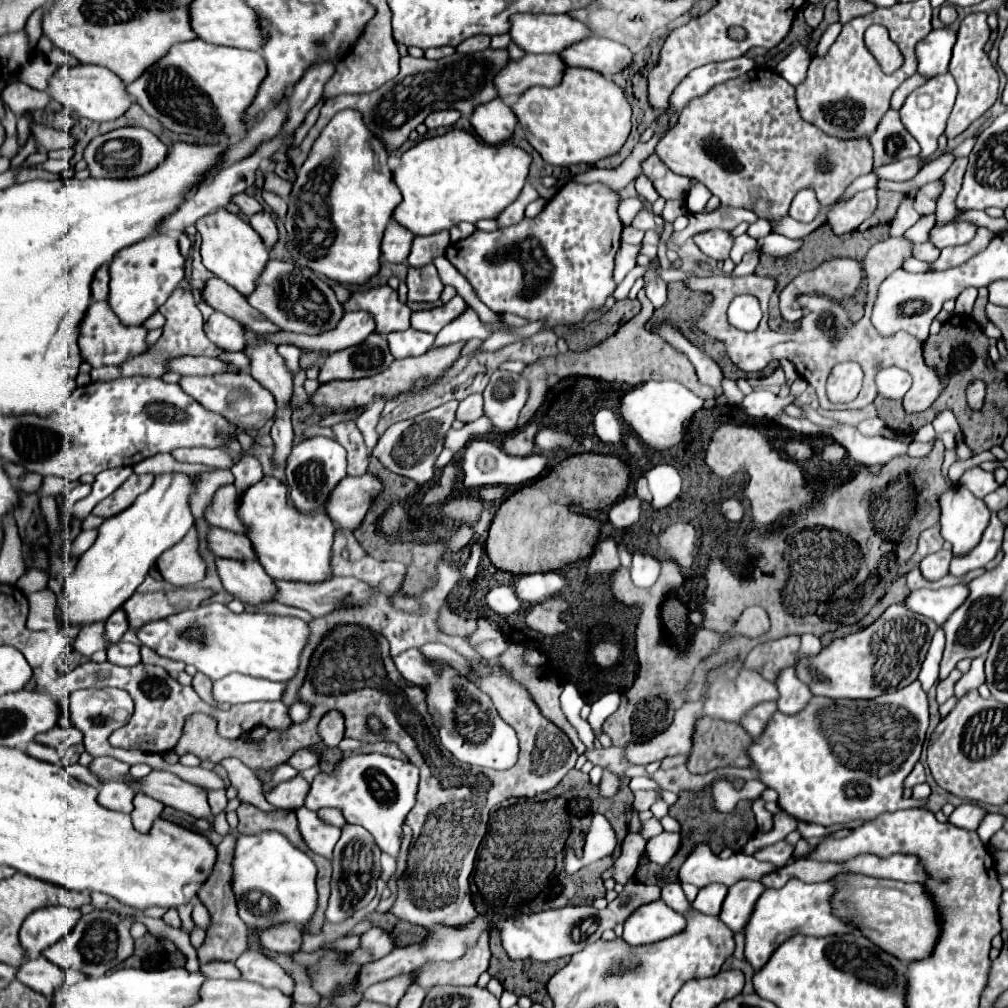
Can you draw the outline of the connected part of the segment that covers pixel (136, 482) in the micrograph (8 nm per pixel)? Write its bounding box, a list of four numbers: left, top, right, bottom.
[93,474,153,518]

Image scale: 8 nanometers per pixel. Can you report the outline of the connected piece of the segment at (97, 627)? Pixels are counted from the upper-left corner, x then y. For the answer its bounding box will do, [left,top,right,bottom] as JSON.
[73,622,105,658]

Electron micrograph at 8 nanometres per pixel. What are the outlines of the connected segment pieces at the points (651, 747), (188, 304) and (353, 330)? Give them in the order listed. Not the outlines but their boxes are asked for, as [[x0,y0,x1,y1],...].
[[625,698,705,764],[91,286,221,382],[265,312,375,354]]

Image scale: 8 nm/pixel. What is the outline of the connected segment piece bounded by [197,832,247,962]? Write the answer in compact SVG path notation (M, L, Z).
M229 832L223 838L223 842L217 846L219 856L217 856L215 872L211 874L211 878L207 880L207 884L199 890L199 900L211 912L211 928L207 930L207 938L205 938L203 946L197 950L199 962L211 962L211 960L235 962L247 950L247 926L237 916L235 892L233 892L233 886L231 886L233 884L233 866L231 866L231 860L233 860L235 844L237 844L237 836L235 836L235 832Z

